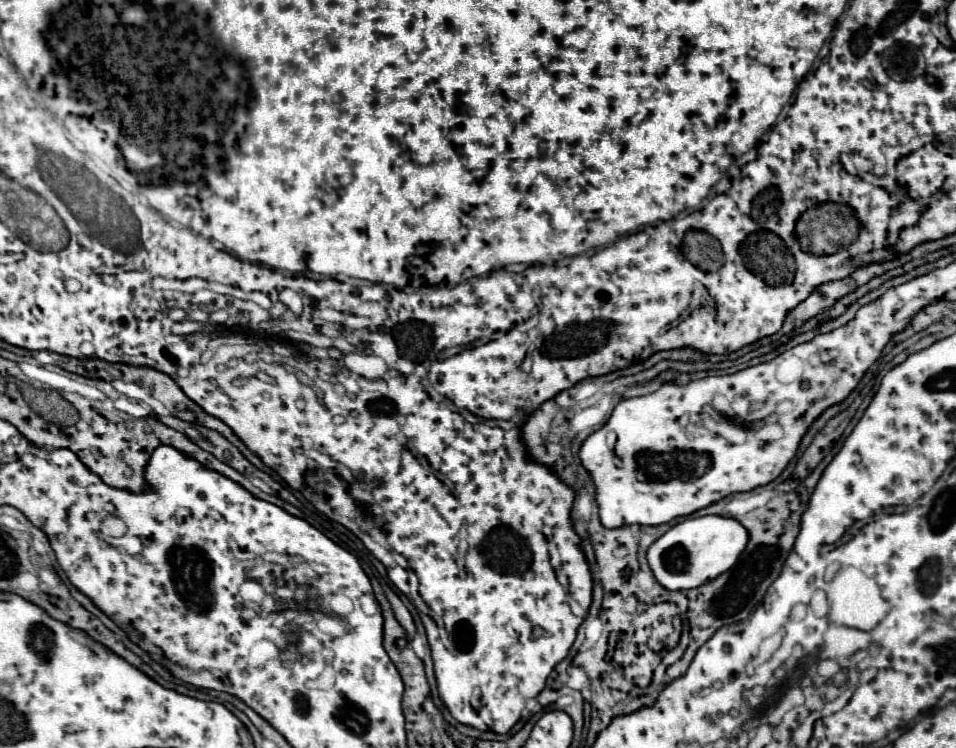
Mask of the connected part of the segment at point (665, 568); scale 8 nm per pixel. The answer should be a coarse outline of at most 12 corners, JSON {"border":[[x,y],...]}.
{"border":[[698,516],[648,548],[668,590],[730,570],[748,544],[734,518]]}

